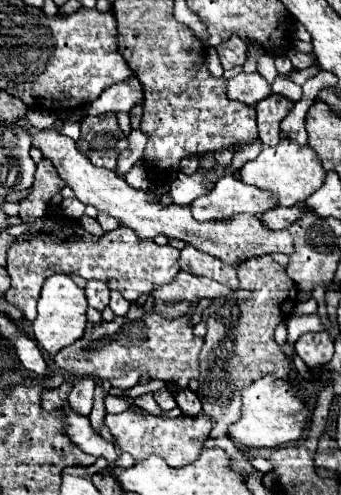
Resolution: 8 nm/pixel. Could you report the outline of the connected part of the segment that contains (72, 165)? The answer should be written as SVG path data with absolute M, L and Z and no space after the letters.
M18 118L16 124L26 128L32 134L32 146L42 150L42 156L54 164L60 178L74 190L74 196L82 204L92 204L98 210L108 212L110 216L118 218L122 226L132 228L136 234L140 234L140 238L154 238L158 234L166 234L168 238L184 240L186 244L196 246L198 250L212 254L224 262L248 260L248 258L270 254L270 252L282 252L282 254L292 252L292 236L288 236L286 230L264 228L260 218L256 216L236 214L228 222L196 222L188 206L180 208L180 206L170 204L168 208L160 208L158 198L154 198L150 192L134 190L116 172L106 170L106 168L96 168L84 154L80 154L80 150L76 150L76 144L72 138L62 136L60 132L52 128L38 130L26 118Z

